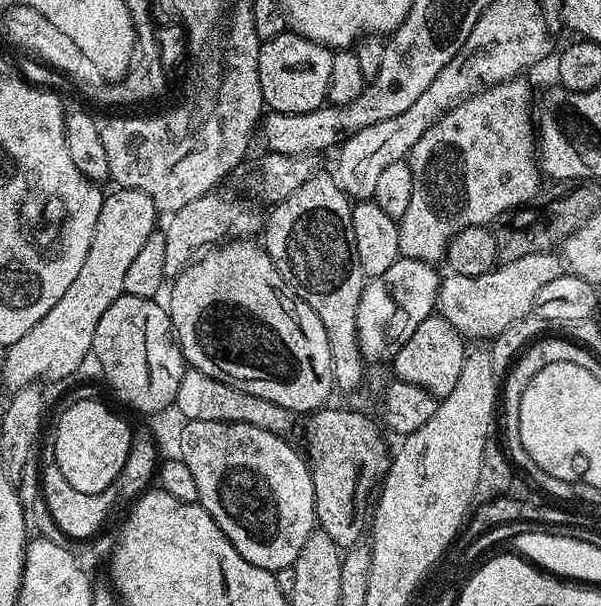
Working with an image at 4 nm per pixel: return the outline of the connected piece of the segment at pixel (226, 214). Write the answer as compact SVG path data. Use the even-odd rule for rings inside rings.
M212 191L201 195L201 199L193 199L193 203L185 203L185 207L170 214L168 221L171 222L162 230L165 235L165 271L168 278L174 279L200 251L218 246L228 239L247 239L258 234L265 224L265 217L247 201L230 201L219 191Z

